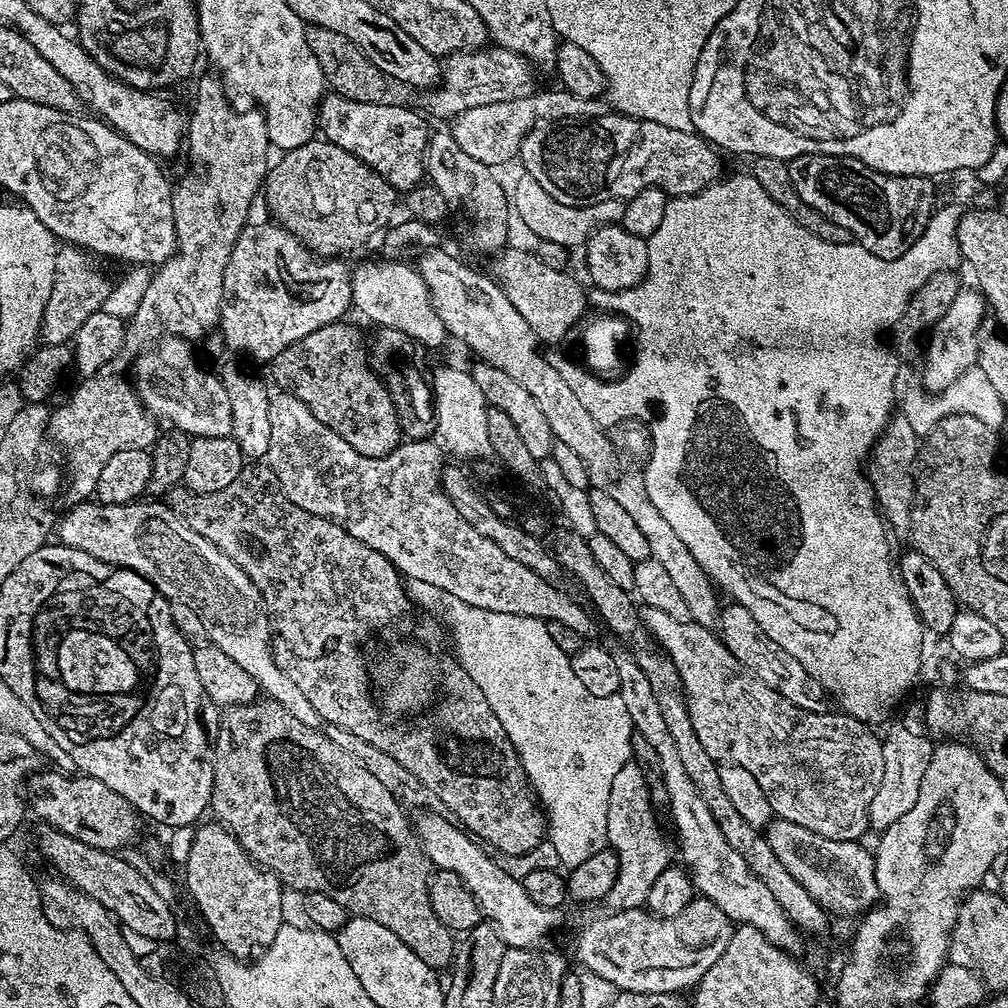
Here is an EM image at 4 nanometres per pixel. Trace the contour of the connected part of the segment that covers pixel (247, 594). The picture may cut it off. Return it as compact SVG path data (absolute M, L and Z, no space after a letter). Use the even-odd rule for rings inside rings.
M76 502L58 520L59 543L74 550L84 550L90 558L98 558L117 568L128 568L144 576L170 602L181 600L202 618L209 641L230 654L267 699L276 700L298 722L320 728L320 715L310 706L306 694L291 678L286 678L272 657L272 622L264 607L264 595L254 582L222 549L195 533L179 520L164 502L101 504Z

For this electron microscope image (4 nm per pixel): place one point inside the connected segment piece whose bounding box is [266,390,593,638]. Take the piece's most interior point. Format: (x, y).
(395, 504)

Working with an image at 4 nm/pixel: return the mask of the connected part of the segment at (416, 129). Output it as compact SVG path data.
M325 95L318 109L318 128L323 139L334 146L342 146L342 150L350 150L354 158L366 162L379 176L386 178L397 193L407 194L425 179L424 157L430 128L424 125L425 117L419 111L411 112L392 103L367 104L354 102L345 96Z

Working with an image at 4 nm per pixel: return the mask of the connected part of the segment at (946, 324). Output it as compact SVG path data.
M975 287L961 290L950 302L950 310L939 319L929 333L930 342L924 348L924 368L921 385L931 393L944 391L954 383L961 374L971 369L978 360L980 328L985 323L986 301L984 295Z

